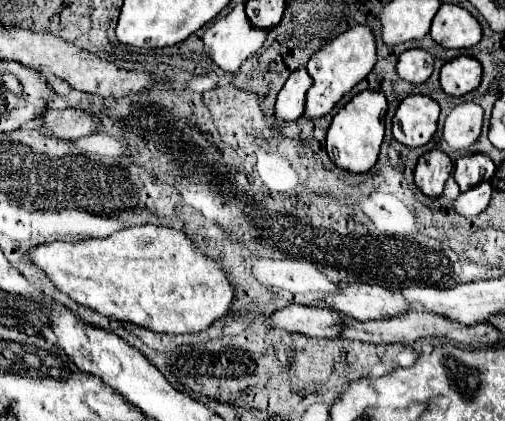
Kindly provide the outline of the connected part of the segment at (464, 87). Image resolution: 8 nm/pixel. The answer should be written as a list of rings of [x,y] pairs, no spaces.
[[[470,56],[446,62],[440,70],[440,86],[448,96],[464,96],[480,86],[482,66]]]

